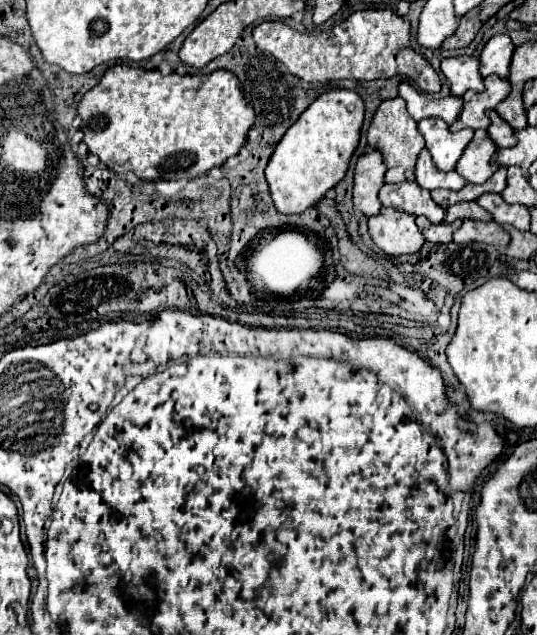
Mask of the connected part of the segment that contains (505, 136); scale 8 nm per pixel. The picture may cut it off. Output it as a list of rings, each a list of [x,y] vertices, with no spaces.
[[[490,111],[488,117],[492,119],[492,123],[490,123],[490,127],[488,127],[488,135],[490,135],[490,139],[494,141],[494,145],[496,145],[498,149],[516,145],[516,137],[514,137],[512,127],[510,127],[504,119],[500,119],[496,111]]]

